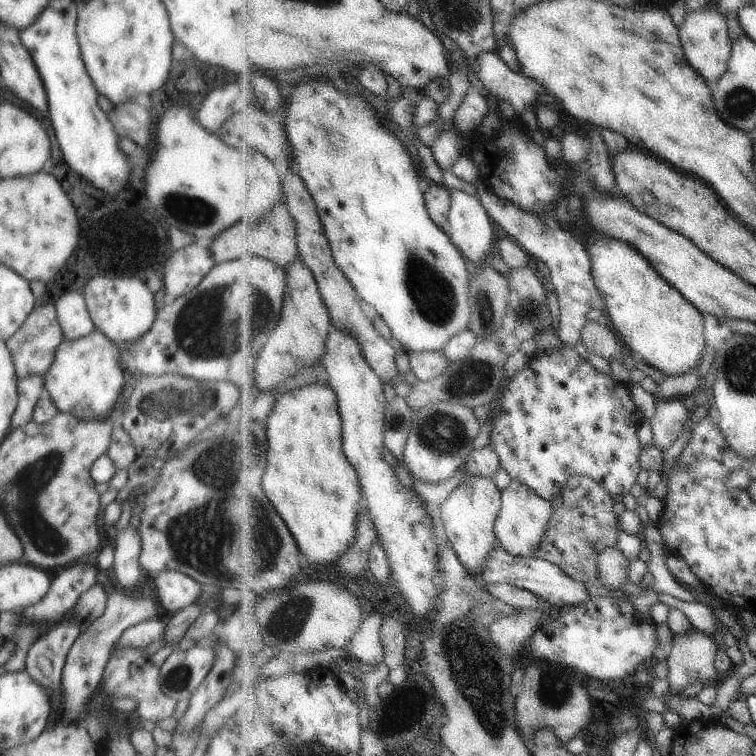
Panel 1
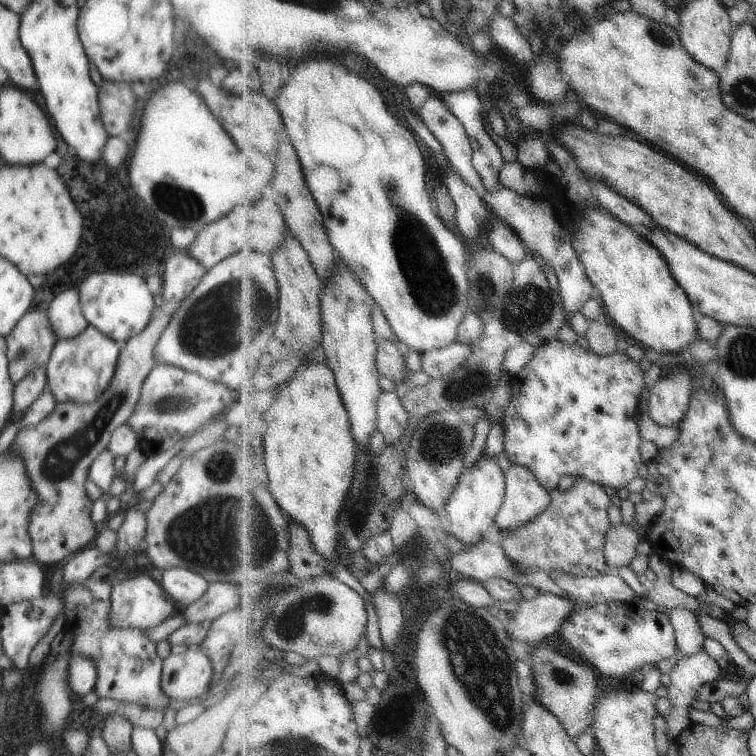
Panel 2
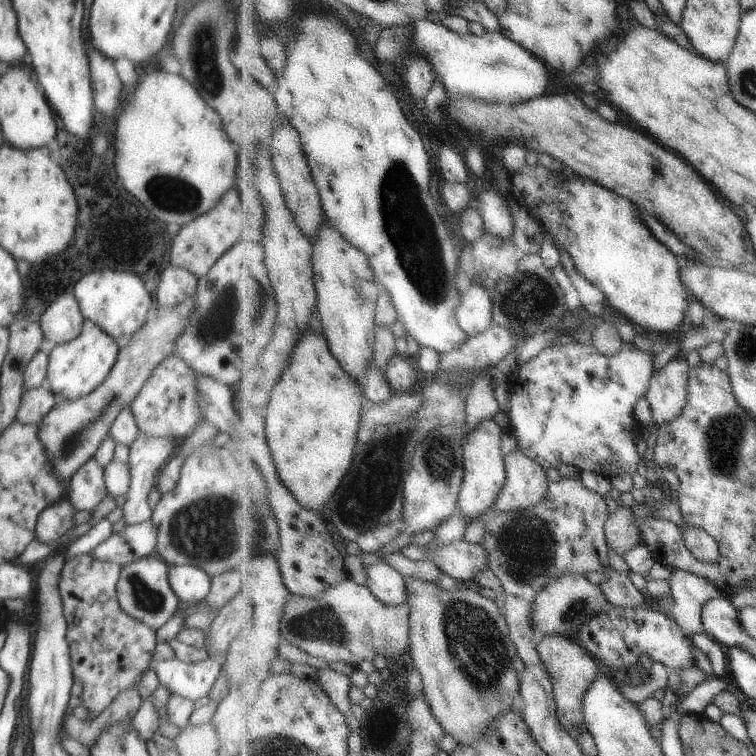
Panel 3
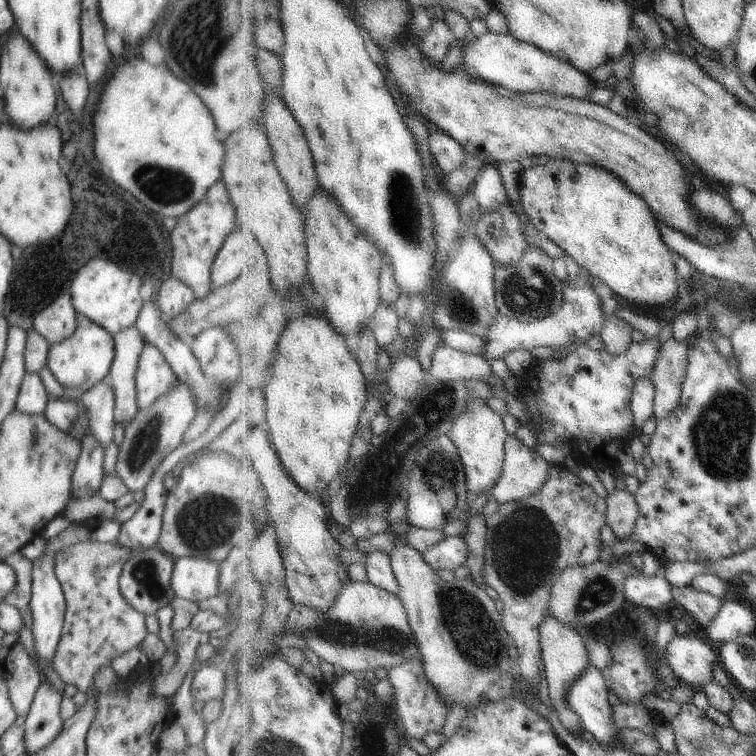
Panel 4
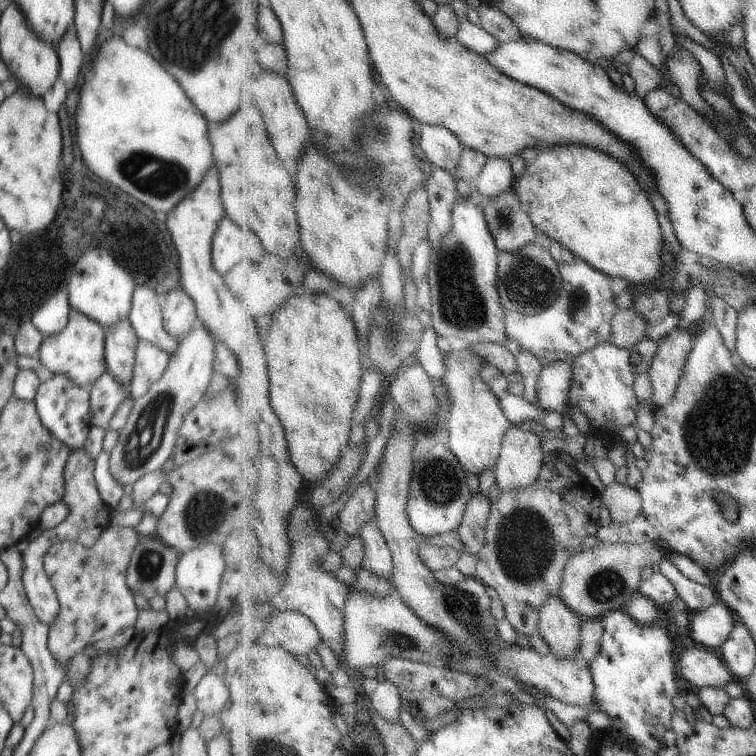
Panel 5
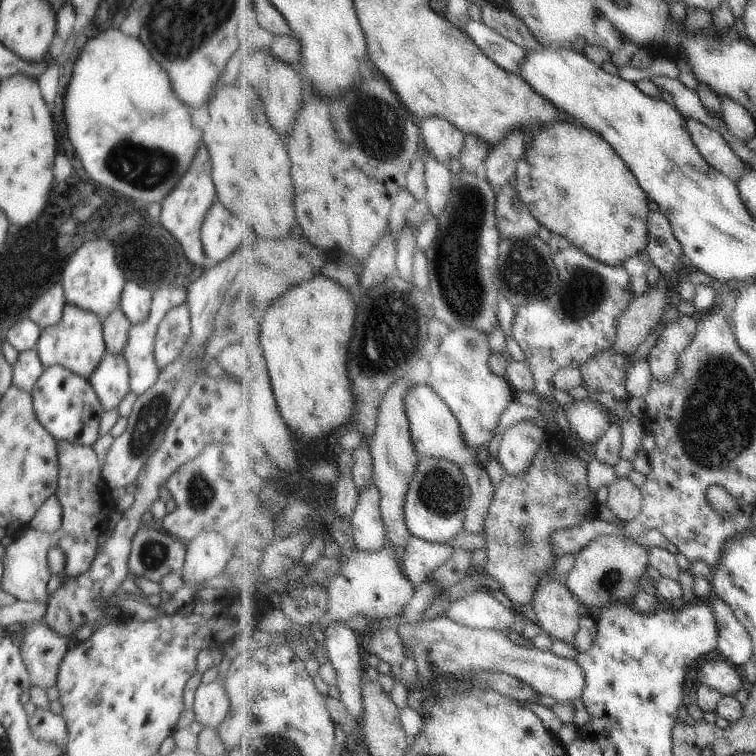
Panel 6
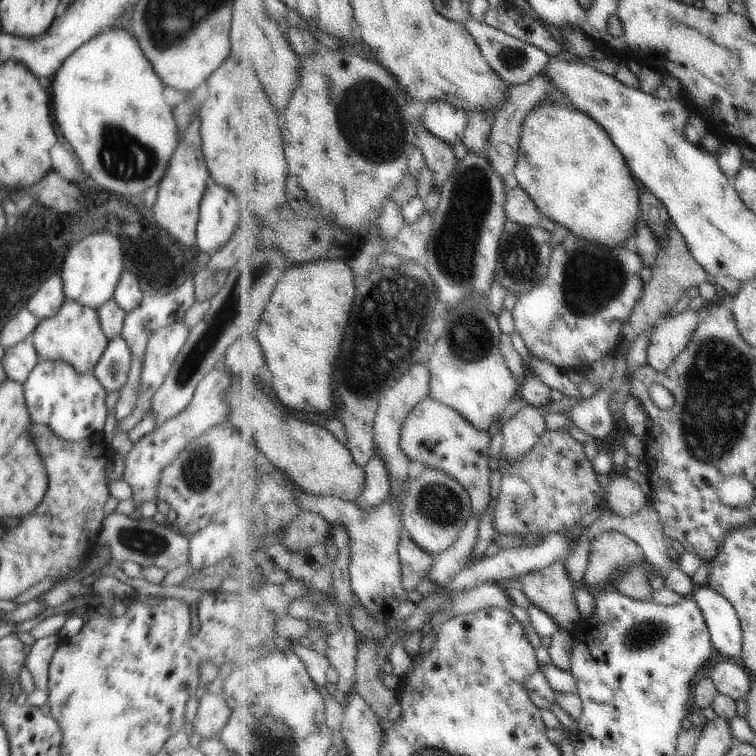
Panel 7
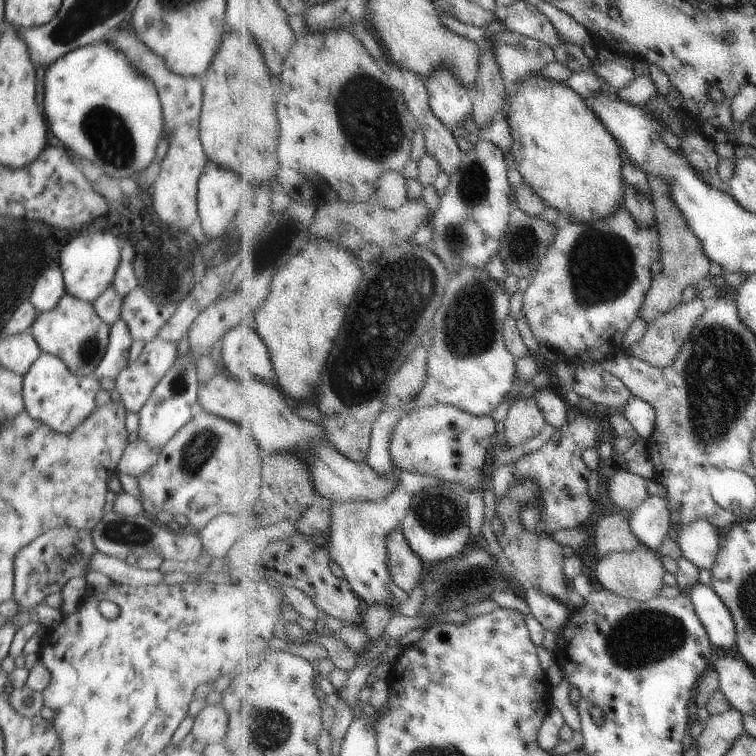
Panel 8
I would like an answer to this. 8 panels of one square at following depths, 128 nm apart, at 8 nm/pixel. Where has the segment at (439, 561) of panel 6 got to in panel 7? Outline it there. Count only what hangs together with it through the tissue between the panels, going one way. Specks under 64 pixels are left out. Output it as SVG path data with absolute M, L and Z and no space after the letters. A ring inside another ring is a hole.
M405 534L400 543L400 554L404 567L404 582L408 592L417 590L422 580L430 575L436 564L437 557L426 552L424 548L408 534Z

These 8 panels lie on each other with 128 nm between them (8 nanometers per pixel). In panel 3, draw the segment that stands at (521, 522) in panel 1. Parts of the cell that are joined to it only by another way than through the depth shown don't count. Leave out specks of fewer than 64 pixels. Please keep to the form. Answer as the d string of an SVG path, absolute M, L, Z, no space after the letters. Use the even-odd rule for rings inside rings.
M519 449L510 452L506 461L507 486L498 499L496 510L511 513L538 506L551 491L546 468Z

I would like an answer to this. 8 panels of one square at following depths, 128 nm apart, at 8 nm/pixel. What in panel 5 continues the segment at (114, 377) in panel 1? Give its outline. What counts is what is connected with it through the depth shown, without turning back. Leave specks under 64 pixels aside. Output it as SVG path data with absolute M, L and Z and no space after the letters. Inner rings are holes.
M71 310L68 324L62 332L43 338L37 357L54 374L68 376L74 384L86 387L88 390L96 380L107 372L105 360L105 329L82 312Z

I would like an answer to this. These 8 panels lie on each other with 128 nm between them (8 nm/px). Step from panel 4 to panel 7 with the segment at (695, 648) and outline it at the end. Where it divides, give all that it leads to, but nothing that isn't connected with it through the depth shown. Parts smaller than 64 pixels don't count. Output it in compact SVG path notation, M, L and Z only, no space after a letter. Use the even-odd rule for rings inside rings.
M720 662L708 673L720 694L729 696L734 702L747 700L750 688L748 688L748 676L746 672L734 664L734 662Z

